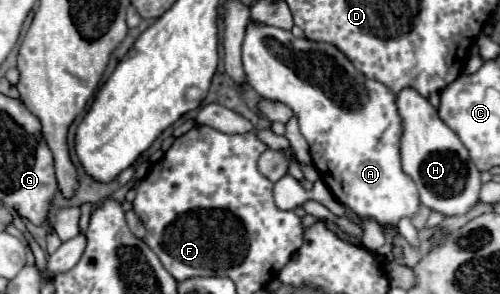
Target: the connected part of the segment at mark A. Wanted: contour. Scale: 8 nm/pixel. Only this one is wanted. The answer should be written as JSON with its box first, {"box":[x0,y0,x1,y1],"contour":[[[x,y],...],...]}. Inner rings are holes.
{"box":[242,25,420,225],"contour":[[[248,25],[246,29],[246,39],[244,39],[244,45],[242,45],[242,63],[244,63],[244,71],[246,71],[246,77],[248,77],[248,85],[260,93],[264,99],[268,101],[276,101],[276,103],[284,103],[288,105],[294,115],[298,117],[298,125],[300,125],[300,133],[304,135],[304,139],[308,141],[310,145],[310,155],[312,155],[312,163],[316,167],[316,171],[320,173],[320,177],[324,179],[324,183],[328,185],[328,189],[332,191],[332,195],[348,209],[352,209],[362,221],[366,219],[374,219],[378,225],[398,225],[400,219],[404,217],[414,217],[420,209],[420,197],[418,197],[418,189],[414,185],[414,181],[402,171],[402,163],[400,163],[400,139],[402,139],[402,119],[398,115],[398,109],[396,109],[396,97],[394,93],[382,85],[380,81],[372,81],[372,79],[366,79],[354,65],[352,61],[332,43],[322,43],[322,41],[310,41],[306,37],[298,39],[294,37],[290,31],[284,31],[284,29],[278,29],[278,27],[266,27],[266,25]],[[356,75],[362,75],[362,85],[358,87],[356,83]]]}

